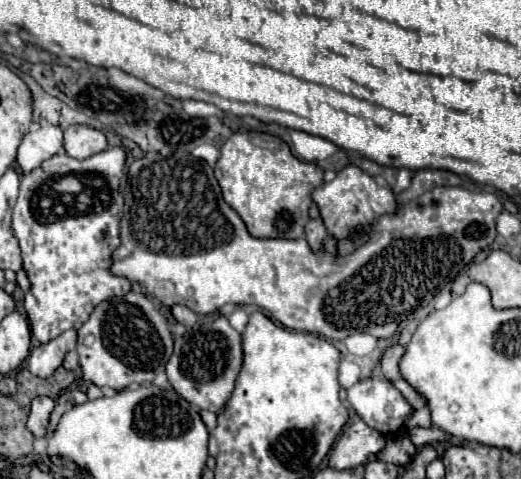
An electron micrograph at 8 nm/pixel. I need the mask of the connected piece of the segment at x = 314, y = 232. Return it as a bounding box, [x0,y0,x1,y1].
[305,218,327,252]

